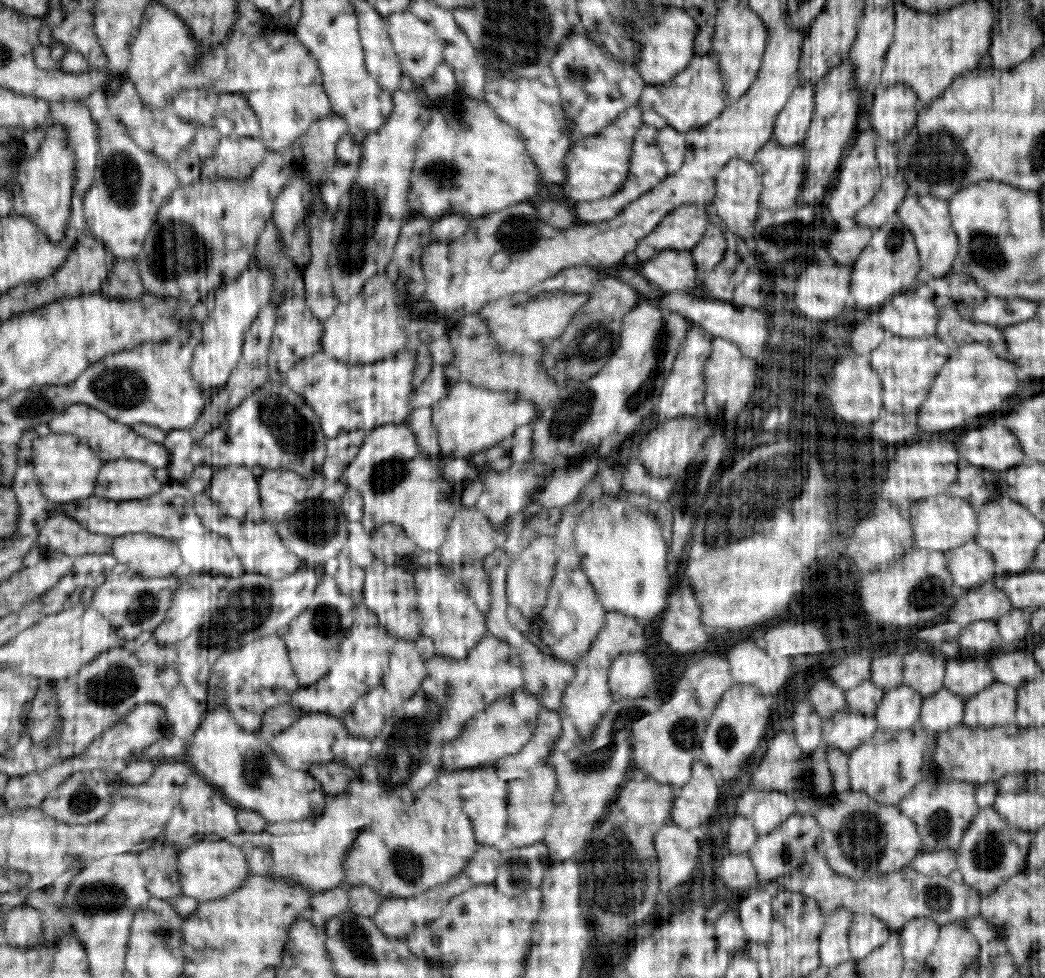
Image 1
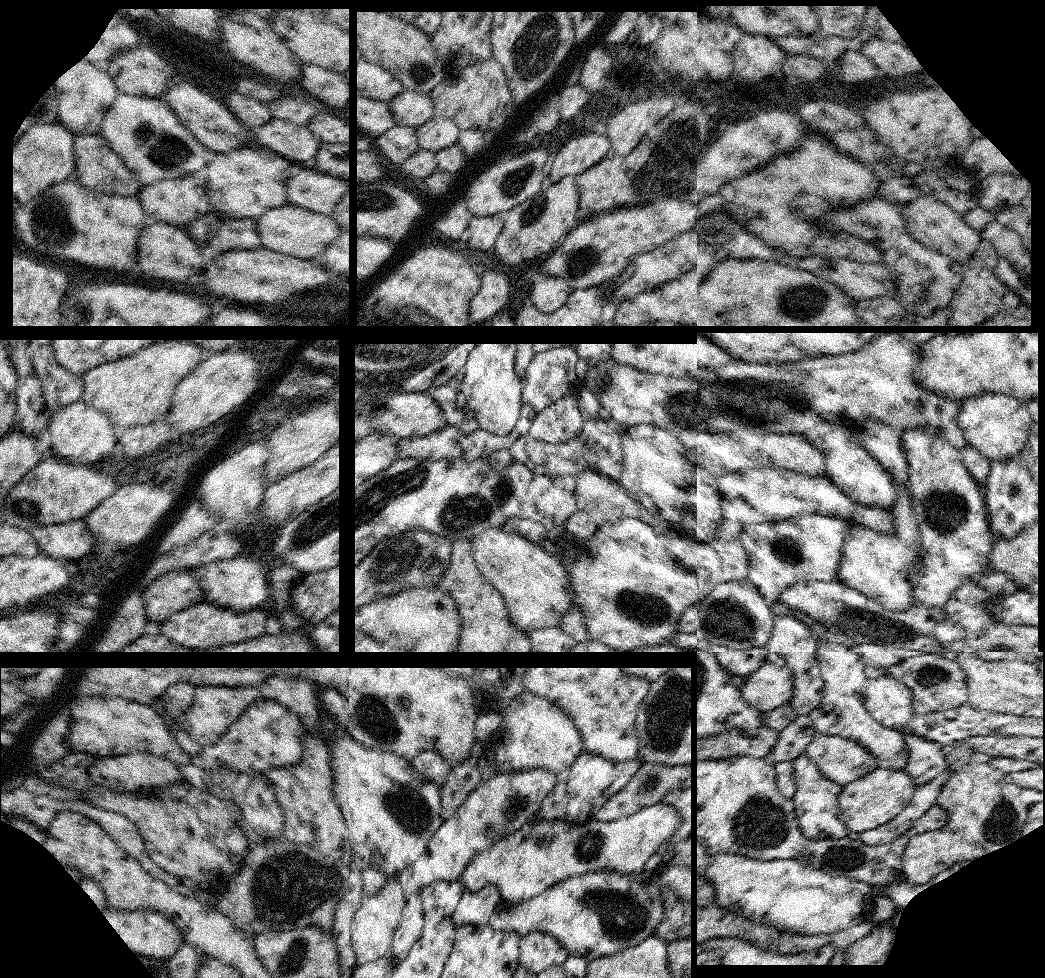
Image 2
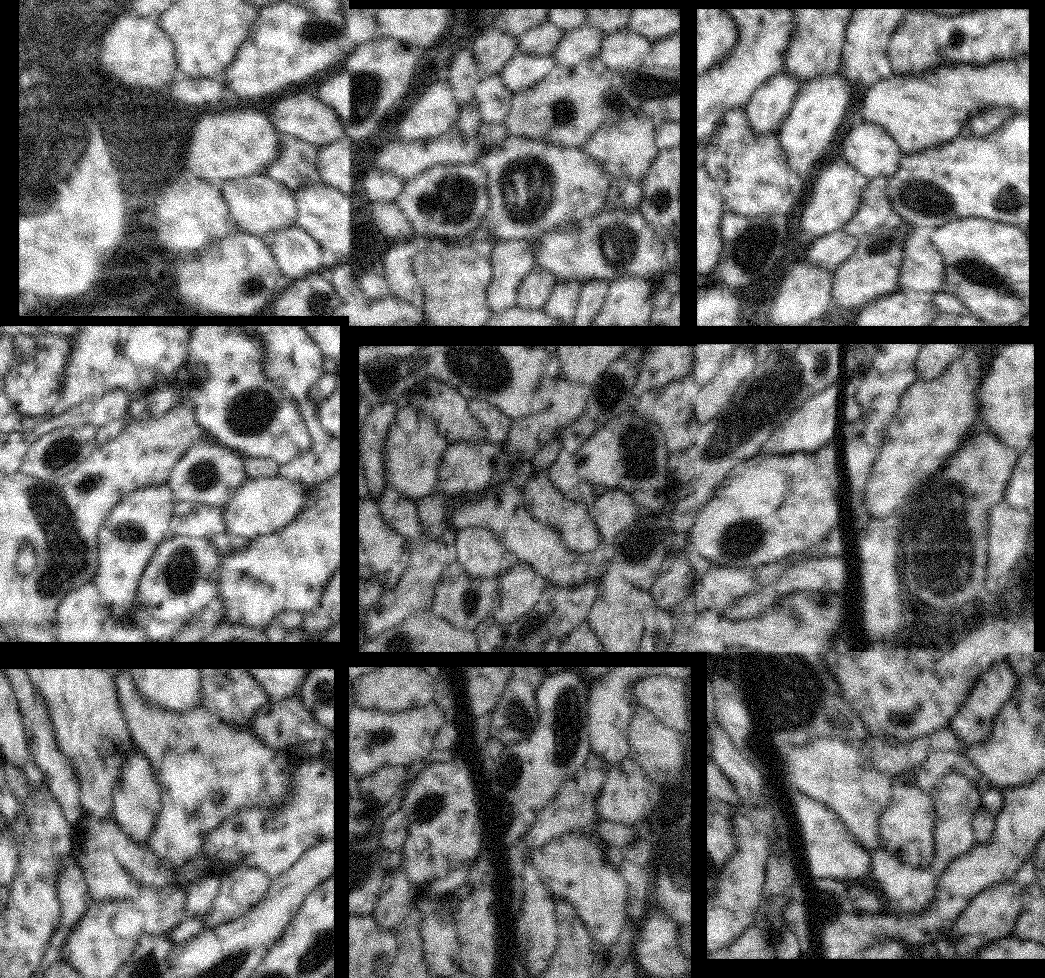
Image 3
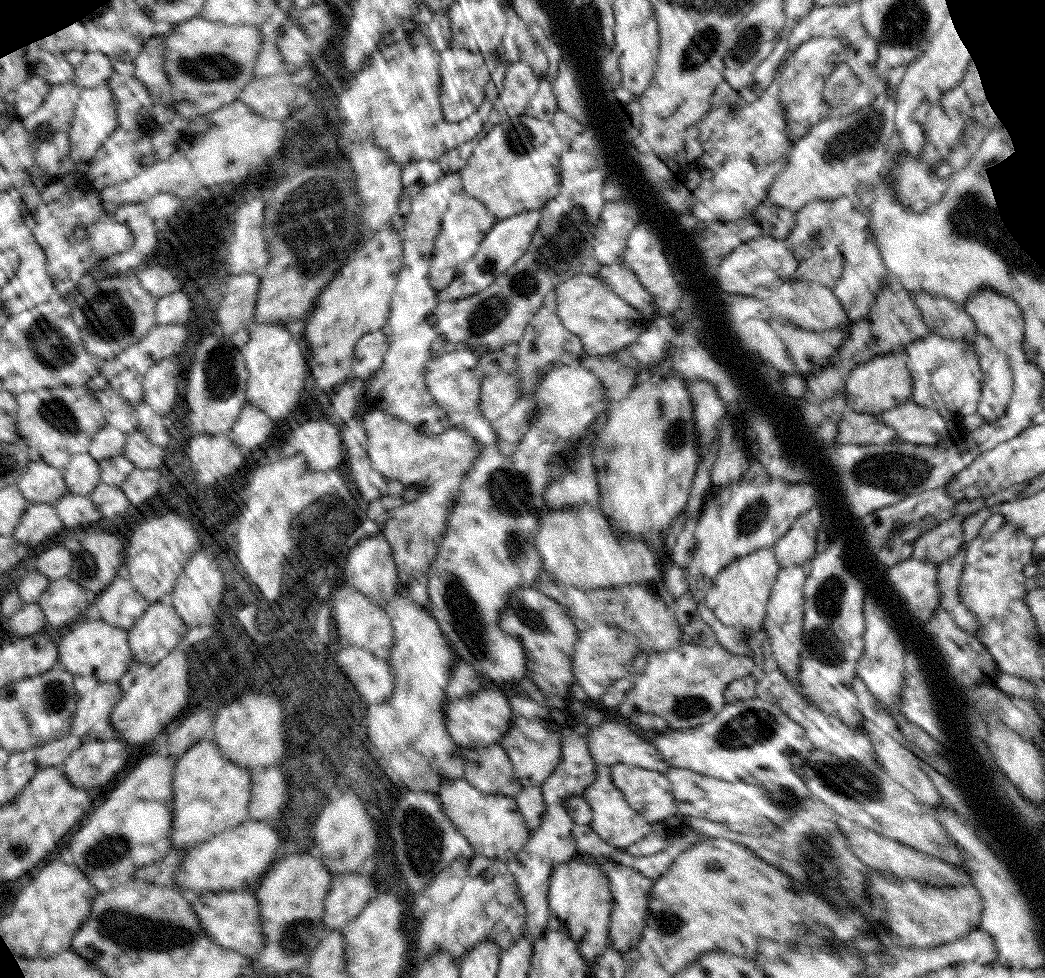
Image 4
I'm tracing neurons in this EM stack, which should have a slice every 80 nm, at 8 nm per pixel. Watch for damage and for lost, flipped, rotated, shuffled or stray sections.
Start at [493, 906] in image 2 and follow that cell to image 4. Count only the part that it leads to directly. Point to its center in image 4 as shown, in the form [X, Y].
[900, 766]

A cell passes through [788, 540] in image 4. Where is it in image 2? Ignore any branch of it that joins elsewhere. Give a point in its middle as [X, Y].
[593, 785]

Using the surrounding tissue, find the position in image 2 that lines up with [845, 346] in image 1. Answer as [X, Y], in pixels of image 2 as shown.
[179, 445]

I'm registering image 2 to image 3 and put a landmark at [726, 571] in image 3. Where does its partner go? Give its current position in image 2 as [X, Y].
[847, 286]

